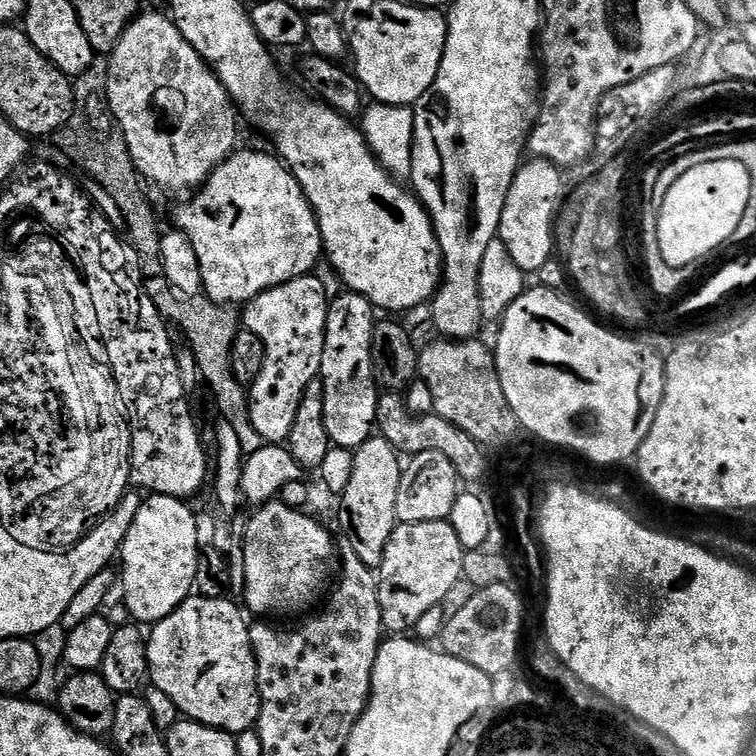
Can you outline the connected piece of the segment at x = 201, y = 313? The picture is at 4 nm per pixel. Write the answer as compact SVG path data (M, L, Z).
M167 275L150 277L143 285L144 292L153 300L165 321L176 323L184 331L187 347L191 348L196 359L196 371L201 381L208 383L216 404L220 407L223 419L234 426L234 434L238 434L238 442L242 442L242 450L249 454L265 445L263 438L254 430L248 413L248 393L245 385L234 378L234 370L230 366L230 346L234 346L236 333L241 331L242 316L235 307L216 304L207 295L188 296L183 300L172 289Z

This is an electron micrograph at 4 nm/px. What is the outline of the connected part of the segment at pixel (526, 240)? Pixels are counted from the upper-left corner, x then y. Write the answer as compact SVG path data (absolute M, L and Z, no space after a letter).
M529 159L521 163L510 186L510 194L506 194L498 239L506 242L506 250L510 250L514 262L518 262L525 274L539 273L540 268L553 259L554 225L566 192L560 172L561 169L548 160Z

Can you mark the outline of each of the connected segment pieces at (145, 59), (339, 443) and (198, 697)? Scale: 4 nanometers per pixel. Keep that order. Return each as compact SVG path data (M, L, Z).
M141 11L121 34L107 61L108 105L122 126L137 172L149 185L157 184L172 196L187 197L203 188L208 175L238 148L238 109L214 70L200 57L198 50L182 38L175 20L163 11Z
M344 290L329 303L318 379L324 383L326 434L337 448L361 448L374 435L378 387L372 369L372 334L377 321L372 303L357 292Z
M193 594L187 600L182 601L166 618L162 618L157 624L151 625L150 631L146 636L148 642L148 675L151 683L170 698L181 717L197 720L200 724L217 728L223 732L239 734L257 727L260 697L256 691L256 655L252 652L252 643L250 642L250 634L248 633L250 624L249 621L244 621L245 613L239 608L240 613L230 601L231 599L228 598L215 600L214 598L206 598L199 594Z

